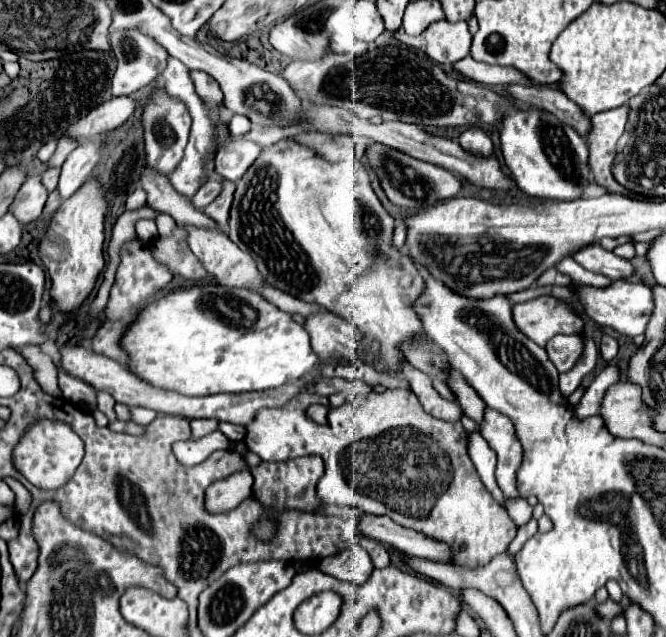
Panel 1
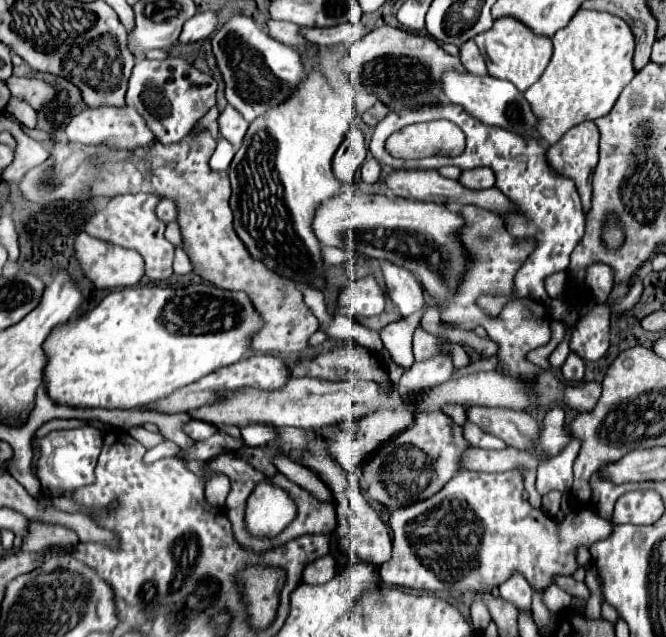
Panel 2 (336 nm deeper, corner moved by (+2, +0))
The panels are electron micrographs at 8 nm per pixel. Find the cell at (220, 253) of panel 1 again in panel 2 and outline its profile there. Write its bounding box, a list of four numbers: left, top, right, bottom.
[67,106,155,148]

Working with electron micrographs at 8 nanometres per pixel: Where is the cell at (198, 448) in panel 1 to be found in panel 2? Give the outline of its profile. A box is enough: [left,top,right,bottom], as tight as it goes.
[183,420,217,440]

